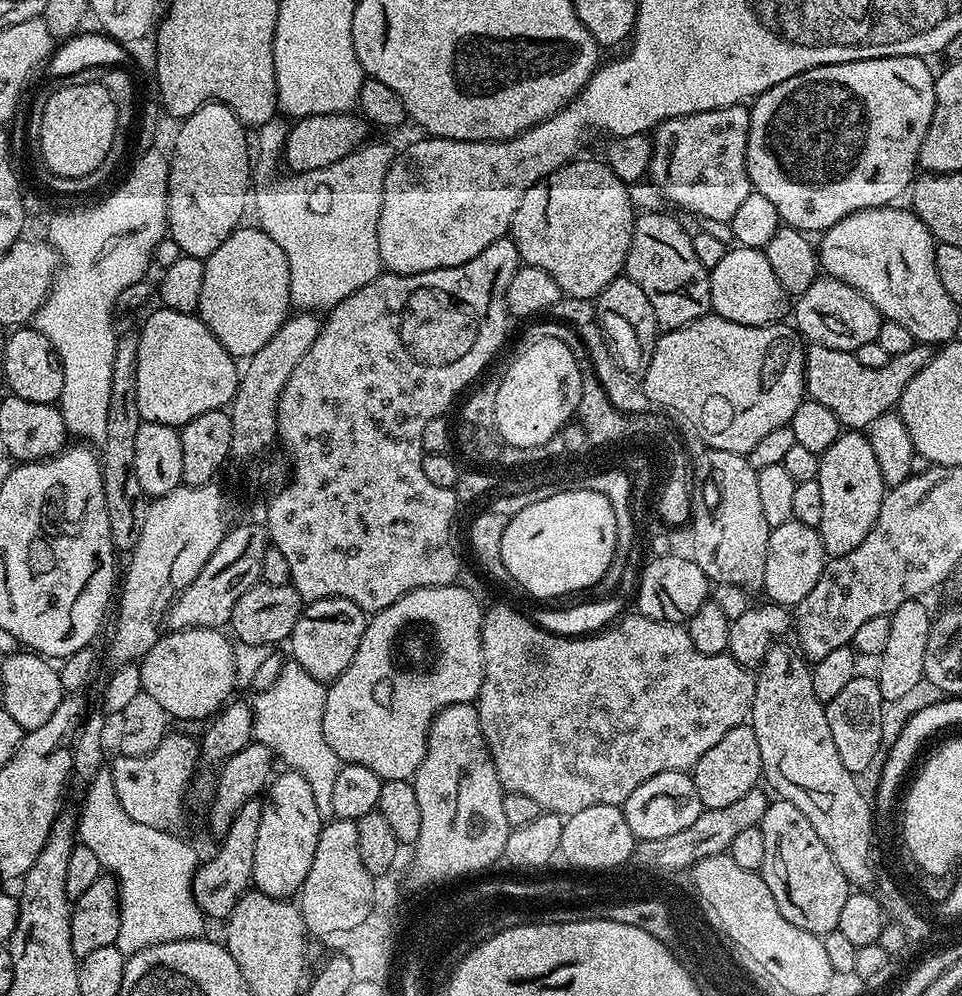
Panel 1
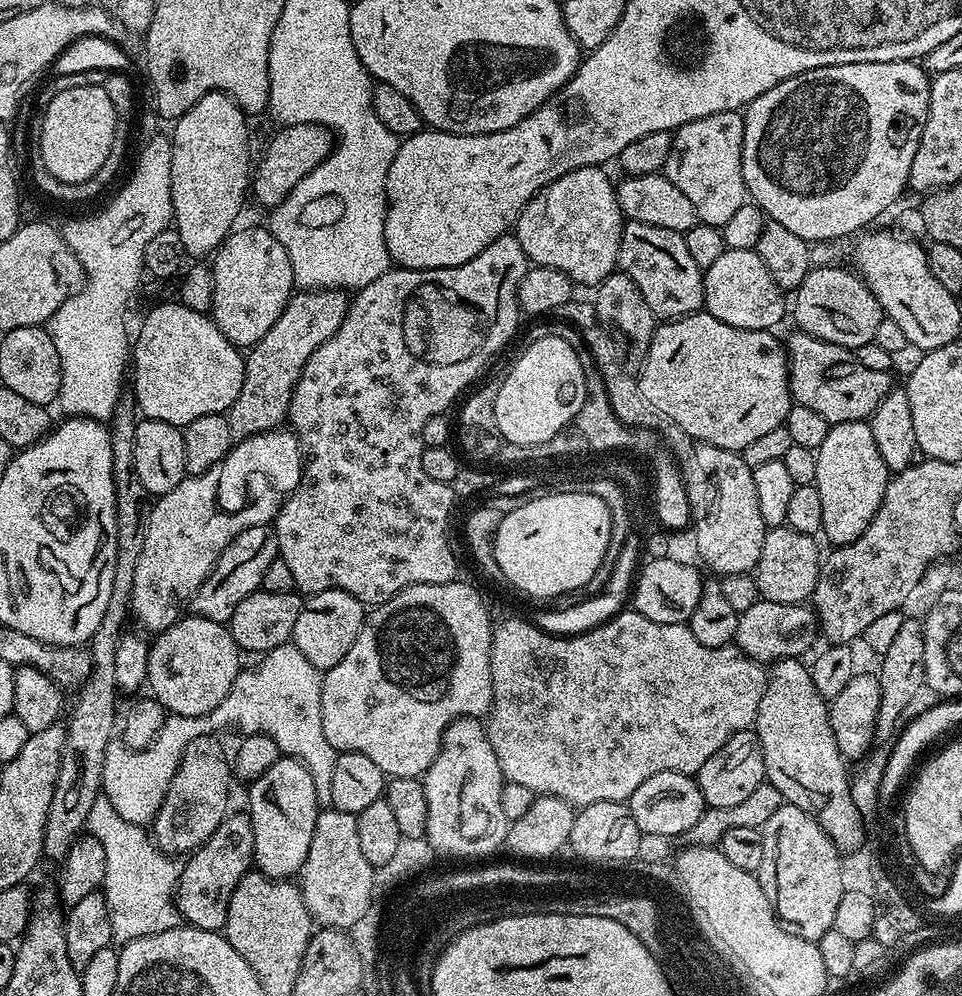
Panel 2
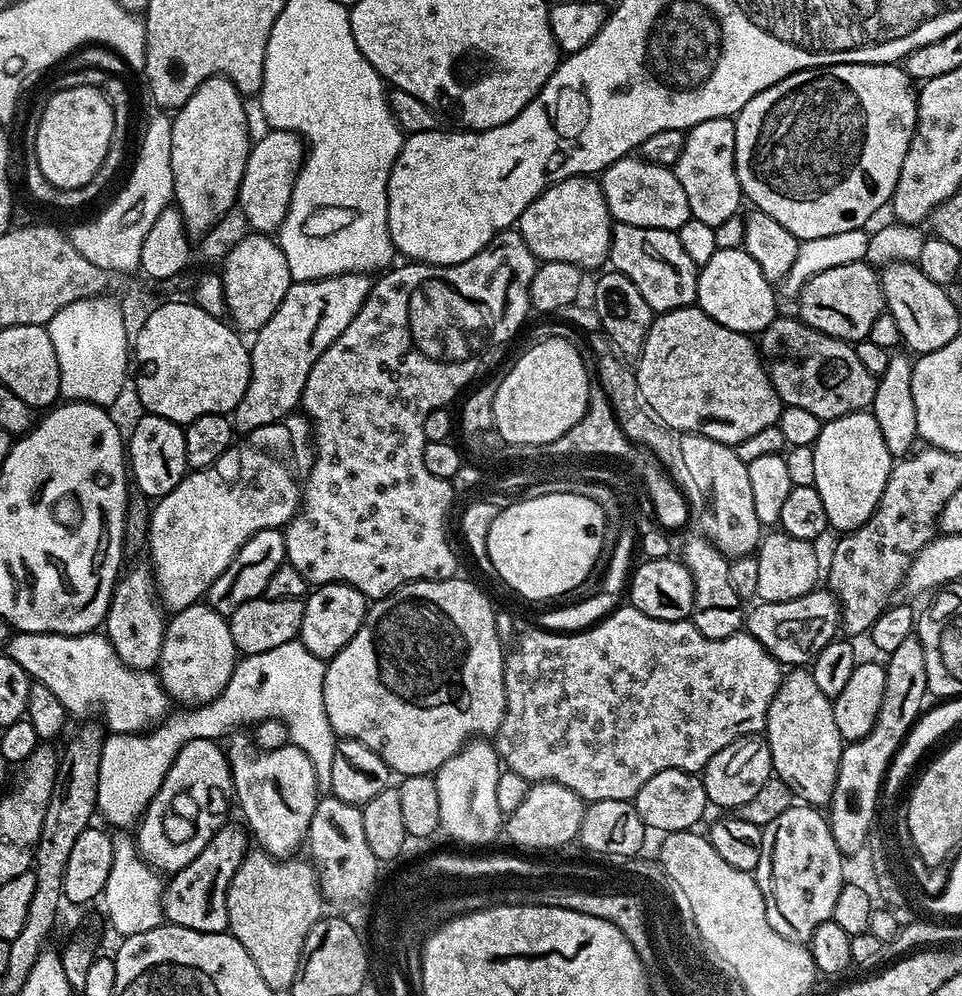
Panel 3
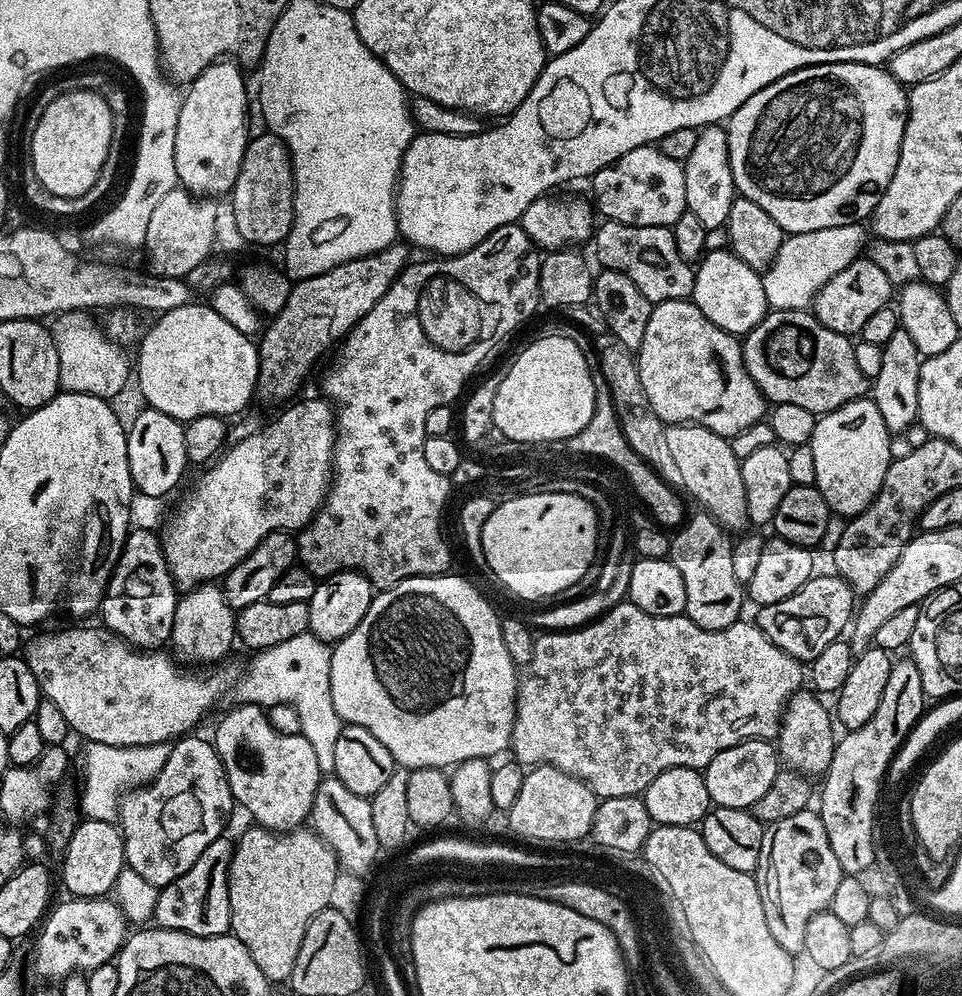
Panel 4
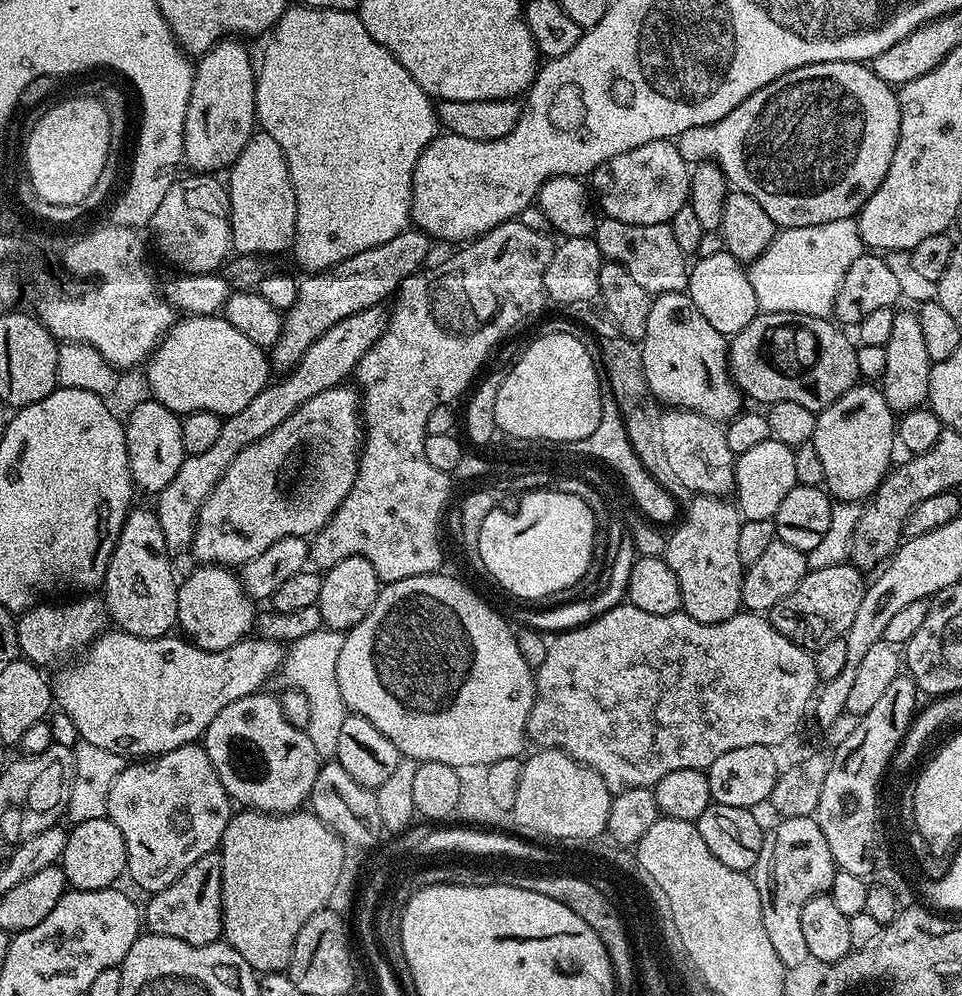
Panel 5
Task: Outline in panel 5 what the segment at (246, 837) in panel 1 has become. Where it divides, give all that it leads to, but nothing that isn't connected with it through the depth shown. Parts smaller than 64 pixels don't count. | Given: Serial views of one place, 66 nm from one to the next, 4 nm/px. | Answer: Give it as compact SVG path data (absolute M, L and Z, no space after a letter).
M219 851L207 852L194 862L170 886L147 897L148 908L143 909L142 920L149 933L170 938L182 938L190 946L215 944L224 930L222 914L222 858Z

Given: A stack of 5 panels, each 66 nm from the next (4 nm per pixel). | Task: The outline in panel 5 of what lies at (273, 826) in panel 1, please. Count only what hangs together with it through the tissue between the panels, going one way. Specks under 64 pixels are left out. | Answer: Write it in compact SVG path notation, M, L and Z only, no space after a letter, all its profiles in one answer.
M261 690L253 696L238 698L238 702L227 704L205 730L202 747L222 786L237 805L257 812L294 812L303 809L311 797L314 778L318 774L322 758L318 750L314 750L314 742L310 742L307 731L301 725L291 724L284 716L279 699L275 695L267 696L266 692Z

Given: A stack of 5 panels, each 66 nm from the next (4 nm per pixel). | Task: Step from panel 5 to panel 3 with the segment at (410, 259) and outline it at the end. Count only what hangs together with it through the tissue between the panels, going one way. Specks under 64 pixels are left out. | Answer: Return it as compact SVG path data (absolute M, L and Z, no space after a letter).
M366 272L292 283L278 310L270 314L270 322L259 328L254 334L256 341L251 341L250 382L234 413L237 433L256 432L279 420L287 421L301 407L306 378L310 378L314 362L354 322L354 314L362 310L362 302L366 302L373 287L373 277Z

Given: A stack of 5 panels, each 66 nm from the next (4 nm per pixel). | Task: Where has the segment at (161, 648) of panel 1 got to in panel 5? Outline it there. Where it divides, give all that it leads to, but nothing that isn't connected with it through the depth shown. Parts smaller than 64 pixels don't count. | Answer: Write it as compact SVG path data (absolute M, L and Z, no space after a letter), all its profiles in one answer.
M214 564L196 566L196 569L185 580L183 577L179 581L176 589L176 601L178 602L176 622L179 631L198 647L205 648L211 652L221 652L226 650L226 646L234 646L239 640L245 639L253 631L254 621L258 616L257 609L252 609L254 607L253 601L244 590L241 577L237 573L235 576L232 572L235 571L228 566Z

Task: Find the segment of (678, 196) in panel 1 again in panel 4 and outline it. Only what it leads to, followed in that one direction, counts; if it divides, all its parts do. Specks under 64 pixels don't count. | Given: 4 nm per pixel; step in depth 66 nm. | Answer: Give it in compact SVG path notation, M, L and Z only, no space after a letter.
M709 124L699 129L697 142L690 156L683 162L686 184L687 211L693 212L702 222L702 226L722 228L727 225L730 206L738 195L734 174L730 170L728 153L728 133L720 124Z

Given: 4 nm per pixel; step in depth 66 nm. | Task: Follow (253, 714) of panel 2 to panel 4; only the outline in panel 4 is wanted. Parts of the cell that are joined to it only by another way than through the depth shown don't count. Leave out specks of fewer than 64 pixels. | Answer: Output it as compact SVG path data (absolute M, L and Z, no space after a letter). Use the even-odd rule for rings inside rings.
M304 633L278 646L261 649L255 653L244 675L233 685L232 695L239 704L256 704L263 708L274 705L294 706L298 712L300 735L314 746L321 773L332 772L334 766L334 742L342 721L334 710L334 698L330 698L330 658L332 648L312 633ZM87 741L84 747L84 782L78 796L81 813L89 820L115 823L119 819L119 804L123 794L152 783L166 764L171 745L151 743L150 746L118 747Z

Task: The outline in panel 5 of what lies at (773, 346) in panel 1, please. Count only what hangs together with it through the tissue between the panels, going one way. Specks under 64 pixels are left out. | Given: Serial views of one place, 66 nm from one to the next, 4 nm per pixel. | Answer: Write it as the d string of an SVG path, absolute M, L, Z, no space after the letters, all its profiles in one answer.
M687 291L662 292L653 299L640 353L646 382L661 405L684 408L717 422L727 422L742 411L742 393L728 369L729 341L694 306Z

